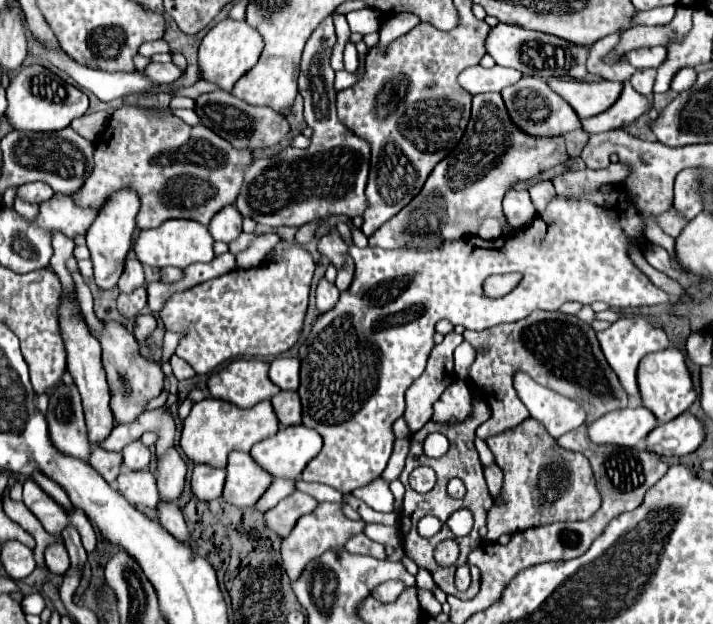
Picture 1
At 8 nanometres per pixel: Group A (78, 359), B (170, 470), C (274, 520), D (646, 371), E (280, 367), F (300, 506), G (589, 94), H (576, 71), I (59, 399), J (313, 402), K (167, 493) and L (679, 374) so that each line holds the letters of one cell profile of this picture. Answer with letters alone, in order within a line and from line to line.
A
B K
C F
D L
E
G
H
I
J

